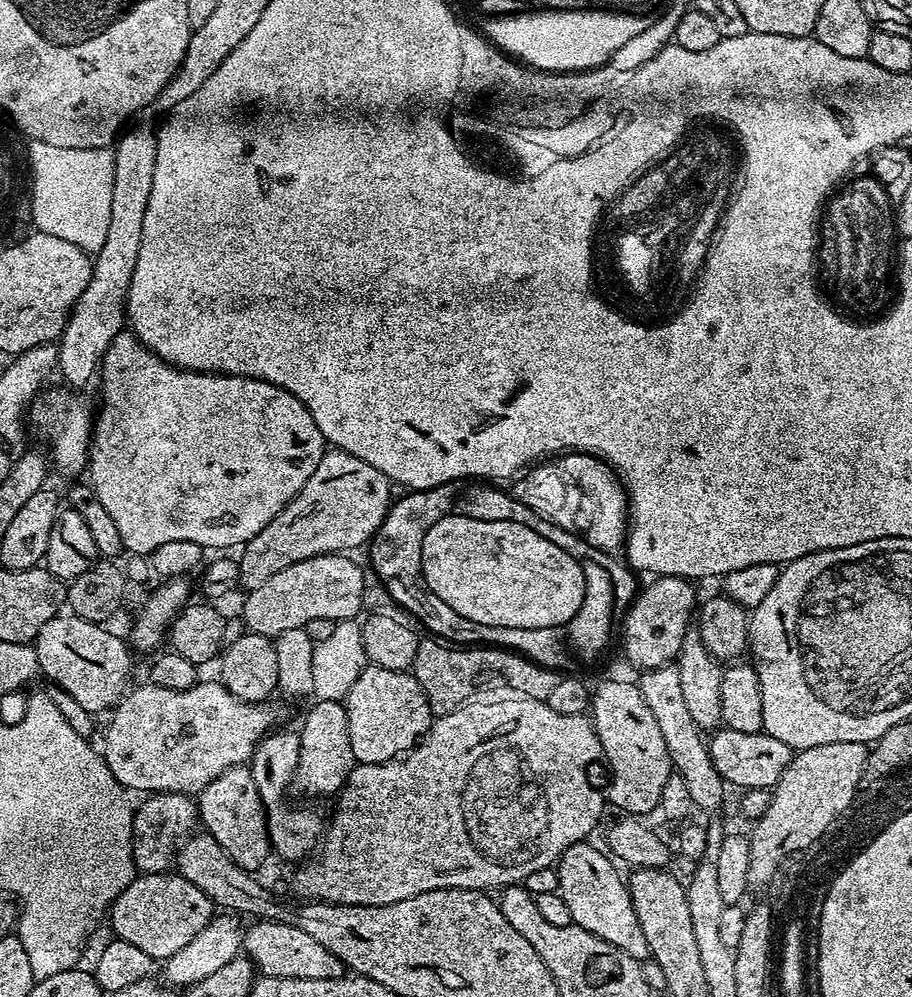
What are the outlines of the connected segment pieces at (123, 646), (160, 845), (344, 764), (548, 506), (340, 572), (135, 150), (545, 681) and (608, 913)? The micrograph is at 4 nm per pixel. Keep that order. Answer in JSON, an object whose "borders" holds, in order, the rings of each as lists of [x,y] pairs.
{"borders":[[[[61,614],[50,618],[34,641],[39,671],[43,675],[45,672],[55,687],[70,694],[74,701],[93,714],[115,709],[129,691],[128,679],[132,676],[134,652],[129,641],[106,629],[104,624]]],[[[180,792],[151,793],[143,800],[133,813],[132,861],[139,873],[164,872],[173,863],[176,850],[174,844],[178,838],[186,833],[189,835],[194,830],[194,824],[196,826],[199,821],[197,801]]],[[[316,700],[313,708],[309,710],[304,725],[298,728],[300,734],[300,757],[294,777],[294,788],[297,788],[304,796],[328,796],[339,793],[344,787],[346,778],[352,773],[357,762],[354,758],[354,750],[350,750],[350,726],[346,718],[346,710],[339,700]]],[[[568,452],[547,460],[533,465],[513,481],[522,492],[520,502],[524,503],[526,492],[530,492],[536,496],[535,511],[570,532],[588,537],[595,549],[621,547],[628,529],[628,499],[612,466],[591,453]]],[[[331,552],[294,562],[294,566],[286,566],[286,570],[273,574],[266,583],[258,586],[258,590],[245,595],[243,627],[254,634],[275,638],[286,630],[304,628],[306,622],[314,618],[339,622],[359,617],[364,608],[362,582],[365,569],[359,568],[350,557]]],[[[150,127],[132,128],[119,133],[114,144],[114,202],[110,202],[110,231],[106,234],[106,243],[102,250],[94,253],[90,282],[78,298],[58,341],[58,372],[69,380],[71,387],[80,390],[88,379],[97,375],[110,342],[126,328],[126,309],[130,278],[138,262],[138,250],[142,246],[142,218],[146,218],[146,202],[150,202],[150,186],[154,186],[154,154],[156,153],[156,133]]],[[[436,638],[421,639],[410,671],[415,676],[418,686],[422,686],[428,704],[436,714],[453,712],[454,709],[469,703],[473,699],[472,691],[475,690],[480,676],[488,676],[491,672],[501,676],[516,691],[513,693],[545,702],[557,688],[561,677],[557,669],[542,668],[514,651],[491,646],[453,646]]],[[[592,842],[570,846],[562,853],[554,868],[555,887],[562,902],[566,902],[566,907],[570,910],[572,923],[582,930],[590,930],[590,934],[602,938],[602,942],[618,946],[623,952],[630,954],[630,958],[647,961],[652,951],[646,942],[646,934],[638,923],[638,914],[634,914],[634,902],[628,893],[625,877],[620,877],[621,869],[607,851],[599,852],[594,845],[588,843]]]]}

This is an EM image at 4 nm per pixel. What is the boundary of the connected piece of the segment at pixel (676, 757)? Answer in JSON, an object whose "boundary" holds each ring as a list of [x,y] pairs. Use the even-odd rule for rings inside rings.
{"boundary":[[[675,663],[649,668],[639,673],[638,683],[646,706],[654,713],[658,721],[658,730],[662,730],[662,739],[666,741],[666,750],[670,754],[673,769],[686,782],[686,791],[690,793],[693,809],[704,812],[716,812],[724,804],[724,779],[718,774],[714,762],[708,753],[708,740],[705,733],[694,722],[682,695],[682,682],[678,679]]]}

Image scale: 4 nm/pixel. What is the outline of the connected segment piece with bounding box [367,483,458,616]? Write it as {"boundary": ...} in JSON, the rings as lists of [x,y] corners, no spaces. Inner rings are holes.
{"boundary":[[[455,483],[440,484],[437,487],[413,489],[402,495],[404,495],[402,498],[397,497],[389,505],[382,526],[370,541],[370,547],[367,549],[368,556],[372,559],[370,568],[371,571],[380,573],[386,590],[390,590],[393,585],[397,584],[415,589],[416,593],[425,596],[428,604],[431,604],[434,615],[440,616],[442,598],[438,598],[438,594],[434,594],[434,590],[430,590],[430,586],[426,586],[424,581],[422,538],[426,538],[426,530],[430,530],[434,522],[438,522],[453,511],[458,488]]]}

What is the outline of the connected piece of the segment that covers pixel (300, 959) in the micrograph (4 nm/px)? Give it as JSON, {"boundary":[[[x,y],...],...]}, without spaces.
{"boundary":[[[260,918],[244,928],[243,955],[252,961],[257,973],[274,978],[338,978],[345,975],[344,963],[322,942],[310,938],[306,930],[298,930],[293,924],[276,918]]]}

